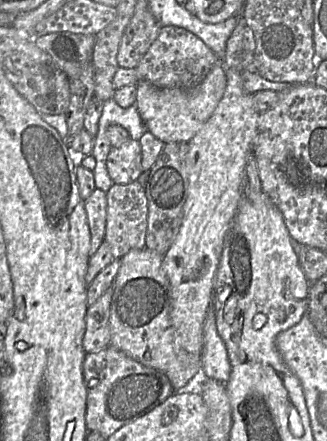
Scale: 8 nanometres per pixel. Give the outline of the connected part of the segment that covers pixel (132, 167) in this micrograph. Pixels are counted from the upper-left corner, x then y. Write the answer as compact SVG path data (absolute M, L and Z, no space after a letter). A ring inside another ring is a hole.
M130 138L120 146L111 147L107 157L107 170L115 184L137 181L143 173L140 142Z

